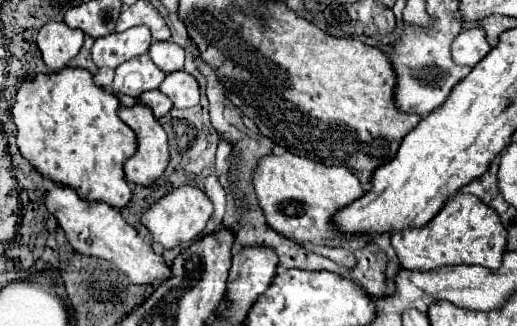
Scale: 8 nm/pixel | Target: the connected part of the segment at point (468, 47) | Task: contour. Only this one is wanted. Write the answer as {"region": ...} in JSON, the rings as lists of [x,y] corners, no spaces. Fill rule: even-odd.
{"region":[[[482,27],[464,29],[452,41],[452,59],[458,65],[474,67],[484,55],[488,55],[488,51],[490,45],[486,41],[486,33],[482,31]]]}

